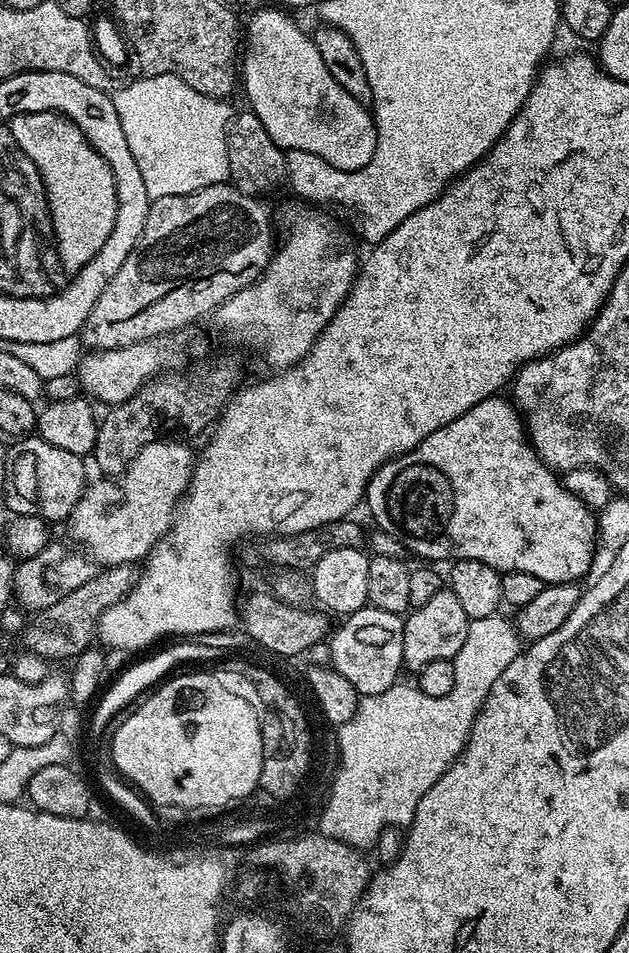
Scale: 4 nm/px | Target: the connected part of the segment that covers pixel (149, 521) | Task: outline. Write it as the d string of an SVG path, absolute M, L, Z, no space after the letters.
M176 438L150 442L138 450L123 476L96 478L100 480L93 479L85 487L82 498L78 498L78 506L74 506L66 521L66 527L72 531L77 540L75 543L87 550L97 565L135 565L136 560L143 561L167 537L197 462L194 452L192 456L184 444L187 443Z

